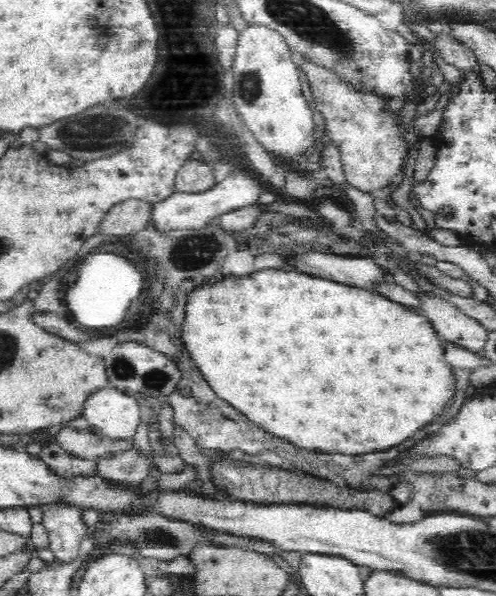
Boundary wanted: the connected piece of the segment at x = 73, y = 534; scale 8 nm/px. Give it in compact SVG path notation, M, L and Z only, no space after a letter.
M60 505L41 509L42 524L48 531L48 548L53 552L54 561L69 565L73 559L77 559L80 543L88 535L85 523L81 520L81 509Z

